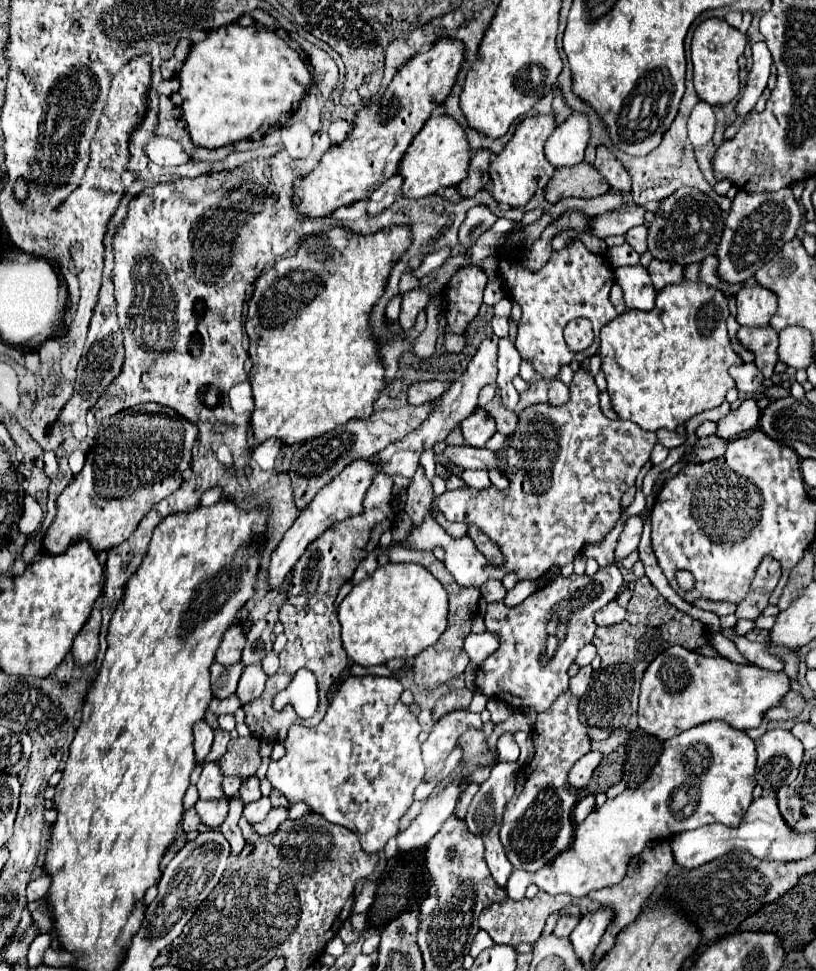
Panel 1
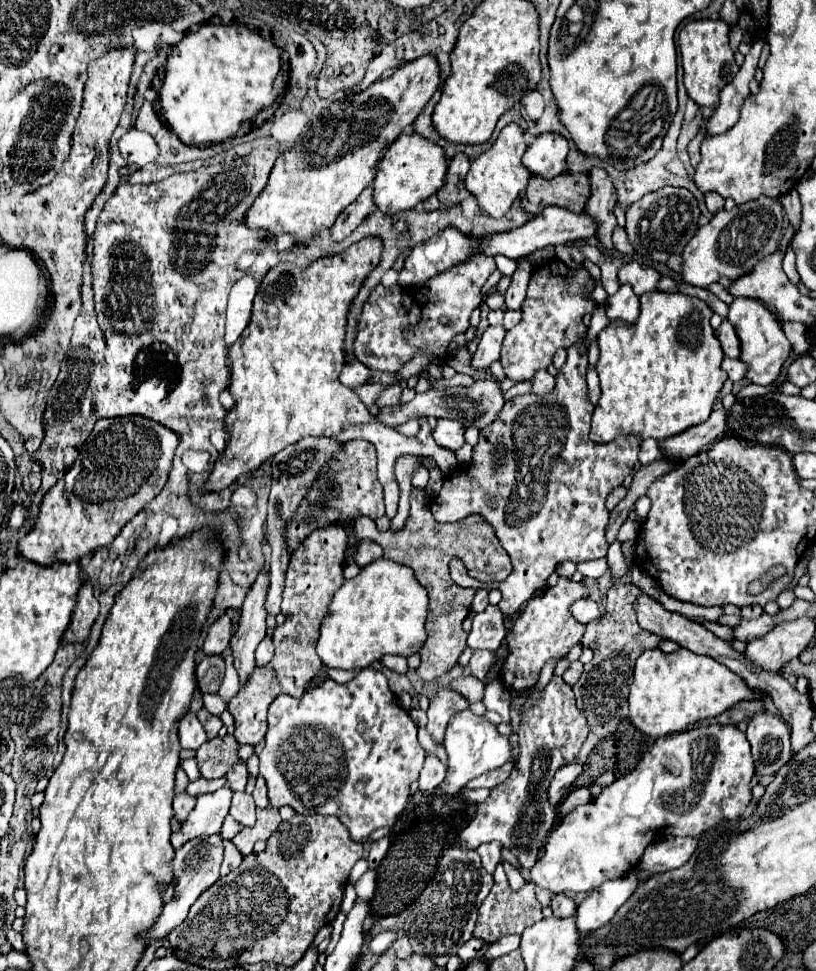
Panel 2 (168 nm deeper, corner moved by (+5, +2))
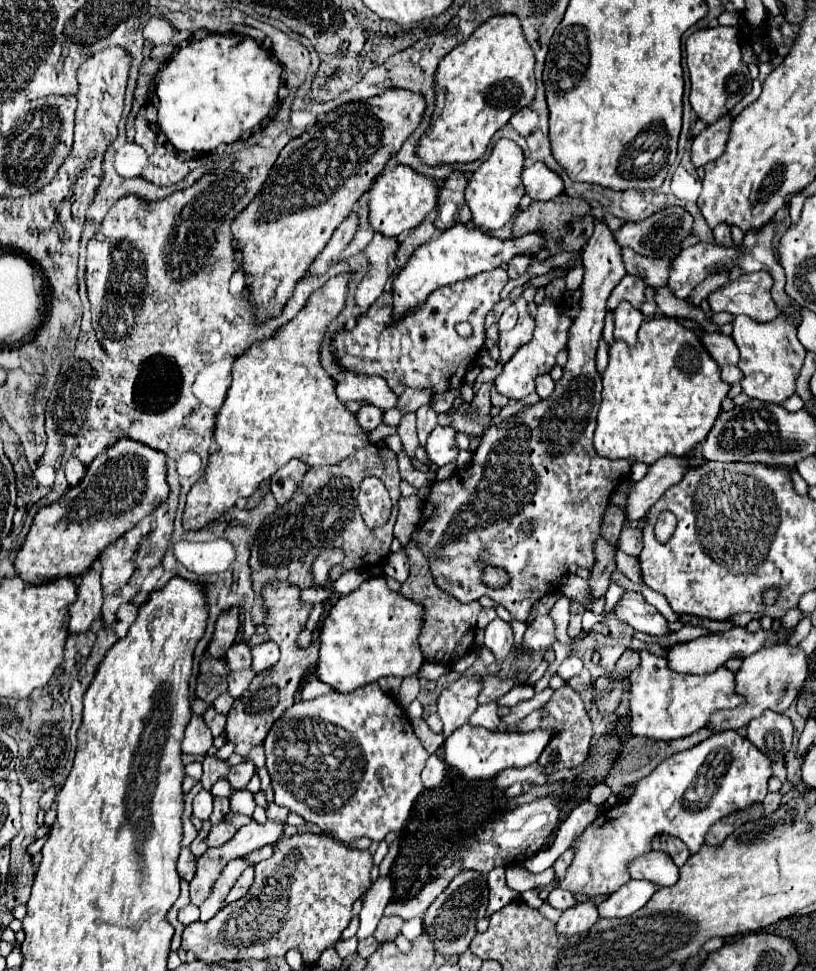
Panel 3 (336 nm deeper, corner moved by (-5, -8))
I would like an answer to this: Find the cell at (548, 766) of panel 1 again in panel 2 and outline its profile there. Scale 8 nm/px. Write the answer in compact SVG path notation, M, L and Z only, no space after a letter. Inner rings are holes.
M554 675L540 693L540 699L522 715L518 727L520 753L514 763L514 771L504 783L490 791L486 801L478 803L476 817L460 831L458 843L466 849L474 849L482 843L500 841L526 869L532 869L532 865L540 859L540 851L558 817L554 807L548 803L548 785L552 775L578 755L586 735L588 723L576 707L572 687L566 685L562 677Z

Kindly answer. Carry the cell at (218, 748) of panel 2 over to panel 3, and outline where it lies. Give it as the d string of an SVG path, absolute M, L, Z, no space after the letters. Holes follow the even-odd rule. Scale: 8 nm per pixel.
M206 755L204 761L202 761L202 765L204 765L204 773L202 773L202 781L200 783L204 785L206 791L210 791L212 785L218 779L228 779L230 769L232 769L226 759L218 759L216 755Z

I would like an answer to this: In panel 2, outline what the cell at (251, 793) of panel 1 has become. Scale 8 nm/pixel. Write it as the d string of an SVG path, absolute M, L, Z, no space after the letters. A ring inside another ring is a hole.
M240 759L236 765L232 765L230 773L226 775L228 783L230 783L230 789L232 791L244 791L246 787L246 781L248 781L248 771L246 771L246 763Z

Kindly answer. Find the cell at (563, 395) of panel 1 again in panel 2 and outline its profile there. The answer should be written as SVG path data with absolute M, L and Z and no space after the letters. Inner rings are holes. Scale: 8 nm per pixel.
M536 371L536 377L532 377L532 391L536 395L546 395L554 389L554 377L548 371Z

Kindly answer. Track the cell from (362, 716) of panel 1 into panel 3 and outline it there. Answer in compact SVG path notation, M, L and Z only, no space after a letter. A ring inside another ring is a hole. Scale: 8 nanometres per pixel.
M368 683L348 695L328 693L310 701L300 699L274 723L264 749L274 787L274 803L284 805L290 813L304 817L306 823L318 825L344 843L362 837L382 841L392 831L400 833L416 797L424 789L420 773L430 757L416 737L406 711L396 705L396 699L386 695L378 683Z

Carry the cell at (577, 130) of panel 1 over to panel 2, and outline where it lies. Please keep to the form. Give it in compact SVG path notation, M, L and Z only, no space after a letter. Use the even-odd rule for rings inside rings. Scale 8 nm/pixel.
M554 133L538 135L526 149L522 157L522 165L538 177L554 179L556 175L566 171L566 155L568 141Z

